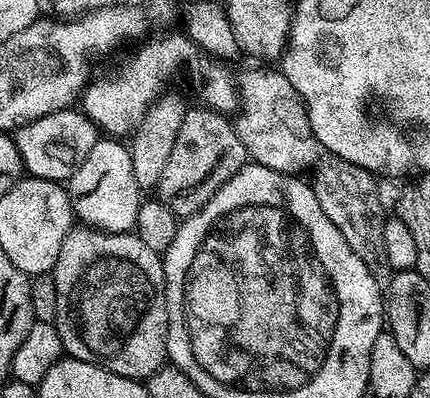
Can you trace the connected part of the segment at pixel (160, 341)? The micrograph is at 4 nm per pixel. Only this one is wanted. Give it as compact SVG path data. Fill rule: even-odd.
M74 226L62 238L58 262L50 275L58 290L58 314L54 321L64 352L73 360L97 364L131 380L147 381L168 360L168 307L161 253L150 250L139 236L127 232L101 232Z

